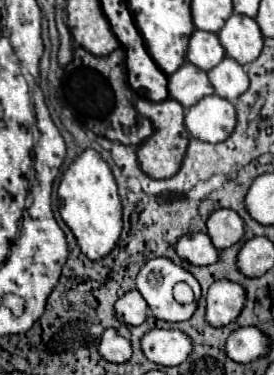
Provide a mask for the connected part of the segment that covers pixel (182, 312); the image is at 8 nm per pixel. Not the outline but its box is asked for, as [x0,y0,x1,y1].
[137,256,201,322]

